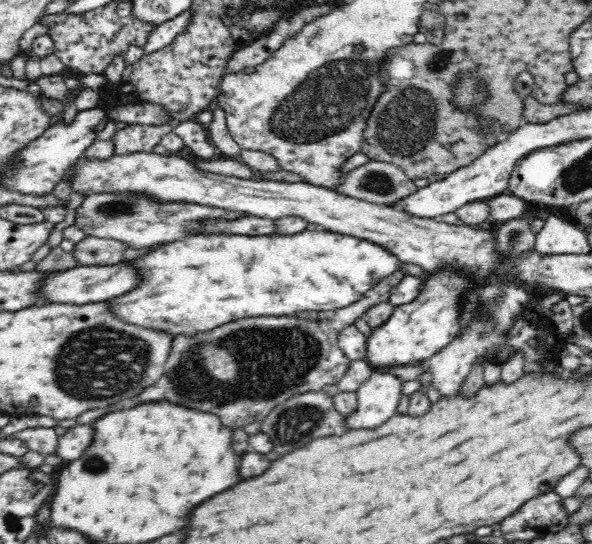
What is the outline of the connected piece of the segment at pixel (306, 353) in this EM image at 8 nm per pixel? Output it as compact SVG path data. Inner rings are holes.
M401 266L368 290L358 302L337 309L331 320L312 322L294 315L262 316L223 324L205 334L197 333L193 338L176 336L164 364L165 374L157 384L141 392L141 400L169 400L181 406L213 412L229 429L262 422L278 404L292 396L317 392L327 384L337 385L350 361L337 344L339 330L354 324L371 306L388 303L391 289L405 275L407 273Z

